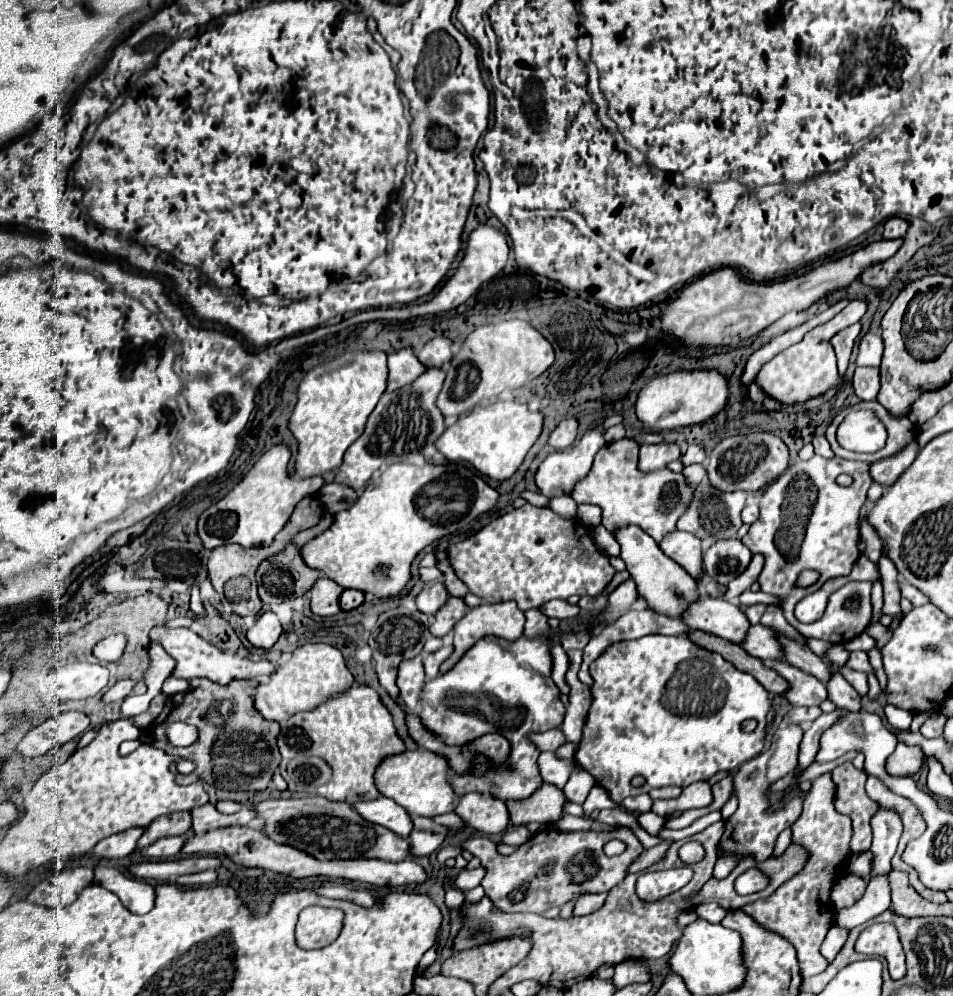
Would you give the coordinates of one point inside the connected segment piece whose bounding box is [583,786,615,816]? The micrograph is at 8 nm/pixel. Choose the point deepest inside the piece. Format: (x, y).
(597, 800)

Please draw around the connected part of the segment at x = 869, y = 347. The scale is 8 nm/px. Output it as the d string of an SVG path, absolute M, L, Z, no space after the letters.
M865 334L861 344L859 344L859 354L857 354L857 366L873 366L879 368L881 364L881 354L883 354L883 338L879 334Z

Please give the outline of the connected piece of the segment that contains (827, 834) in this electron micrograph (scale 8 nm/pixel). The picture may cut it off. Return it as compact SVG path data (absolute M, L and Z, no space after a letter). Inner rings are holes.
M823 774L815 778L811 792L805 796L803 814L791 826L791 842L803 846L809 852L803 870L797 872L787 882L783 882L769 898L761 898L743 906L743 910L749 916L753 916L757 922L763 922L769 930L781 934L795 946L799 968L805 978L823 972L829 964L821 956L819 948L835 920L835 910L827 910L827 908L831 908L831 892L833 886L837 884L839 872L843 870L843 866L851 856L851 848L849 848L851 834L853 834L851 820L835 812L833 806L831 774Z

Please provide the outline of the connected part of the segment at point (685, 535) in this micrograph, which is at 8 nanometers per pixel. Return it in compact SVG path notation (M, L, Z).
M673 532L667 534L659 546L663 548L663 552L667 556L671 556L675 562L683 564L683 568L687 568L687 572L691 572L691 576L701 578L705 574L705 566L703 566L703 550L701 550L701 540L689 532Z

